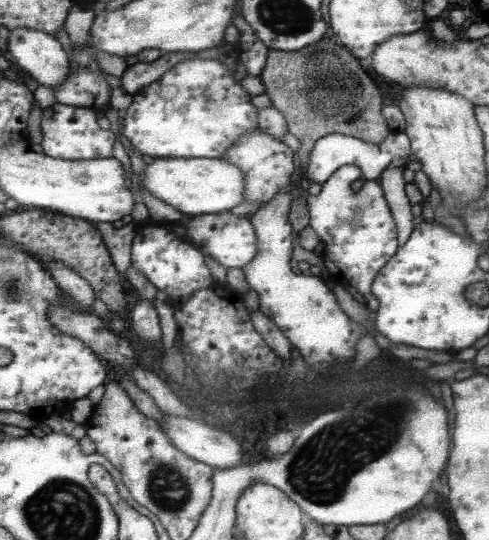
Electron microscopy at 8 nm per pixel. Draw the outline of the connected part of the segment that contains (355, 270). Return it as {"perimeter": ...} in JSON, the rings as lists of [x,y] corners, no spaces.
{"perimeter":[[[341,167],[321,185],[319,195],[309,195],[309,229],[313,229],[325,249],[321,259],[329,271],[329,281],[345,287],[355,301],[363,303],[369,313],[375,313],[379,309],[379,301],[373,297],[371,285],[375,285],[375,277],[399,249],[397,231],[379,185],[365,181],[359,191],[353,191],[351,183],[357,179],[361,179],[359,167]]]}

